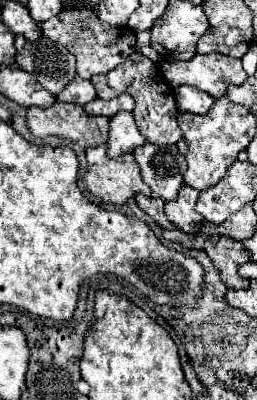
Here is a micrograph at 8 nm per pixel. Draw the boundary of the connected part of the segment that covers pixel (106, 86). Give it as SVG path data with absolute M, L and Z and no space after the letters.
M139 53L131 55L127 61L123 61L123 65L117 65L113 71L109 71L105 75L91 77L91 83L95 85L97 95L101 99L111 99L111 97L117 97L121 93L127 93L133 97L133 101L135 101L135 109L133 109L135 125L139 127L139 131L145 135L145 139L149 143L173 145L183 137L179 123L177 123L177 105L175 105L173 89L165 81L161 69L145 55L139 55Z

